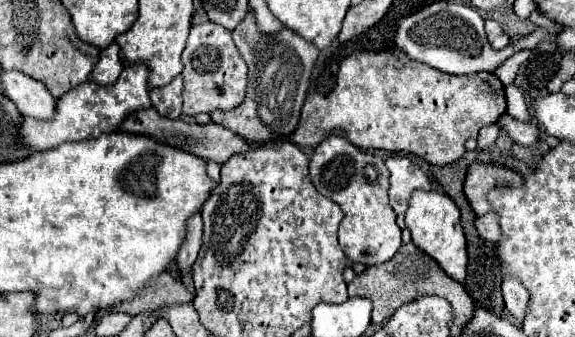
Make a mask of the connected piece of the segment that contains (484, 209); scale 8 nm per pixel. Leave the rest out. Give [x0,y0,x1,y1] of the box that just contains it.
[464,162,520,216]

